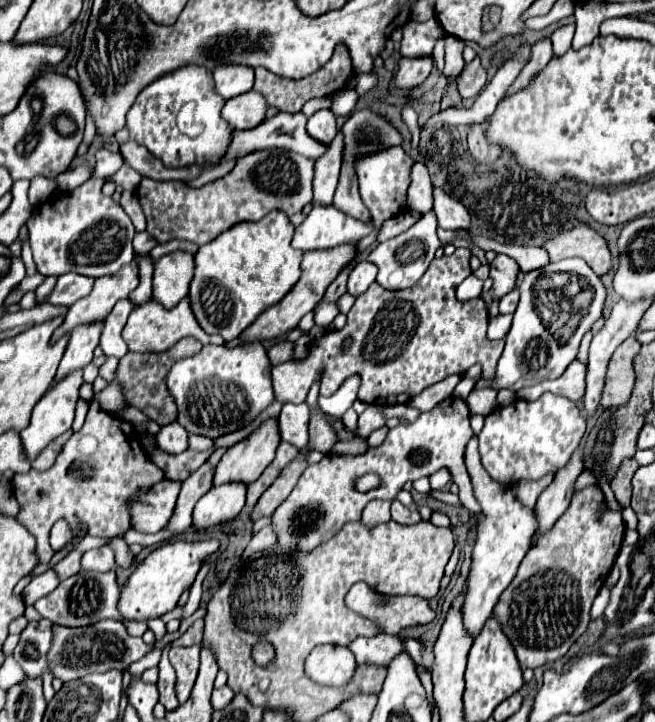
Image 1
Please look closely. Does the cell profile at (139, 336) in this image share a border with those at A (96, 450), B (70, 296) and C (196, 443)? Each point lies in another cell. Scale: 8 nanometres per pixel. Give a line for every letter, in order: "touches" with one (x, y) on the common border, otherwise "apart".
A: apart
B: apart
C: apart

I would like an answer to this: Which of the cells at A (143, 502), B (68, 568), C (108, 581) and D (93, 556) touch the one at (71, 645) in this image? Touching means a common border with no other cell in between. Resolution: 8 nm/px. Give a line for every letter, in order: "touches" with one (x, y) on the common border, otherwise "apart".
A: apart
B: apart
C: touches (87, 624)
D: apart

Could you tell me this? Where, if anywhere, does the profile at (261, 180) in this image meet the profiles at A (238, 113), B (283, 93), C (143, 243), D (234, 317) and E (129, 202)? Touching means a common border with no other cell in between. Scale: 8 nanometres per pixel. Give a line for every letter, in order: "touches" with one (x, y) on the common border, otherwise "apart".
A: apart
B: apart
C: touches (151, 236)
D: touches (245, 220)
E: touches (141, 209)

